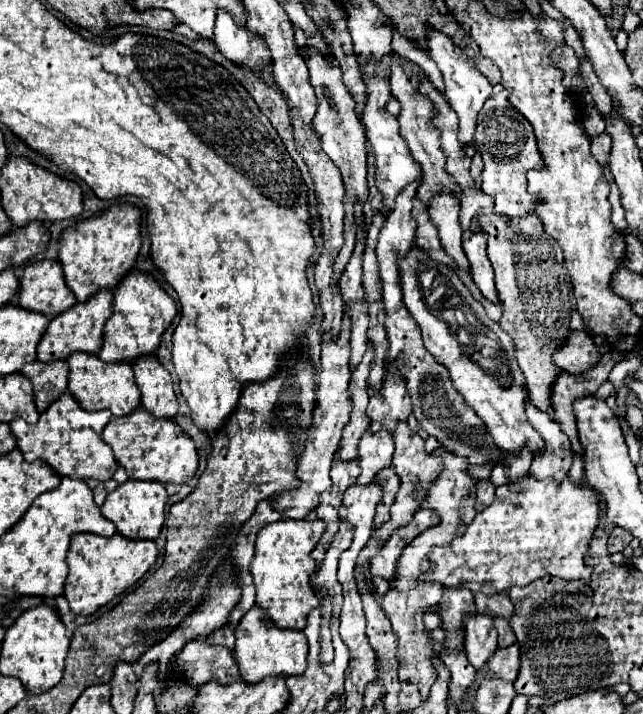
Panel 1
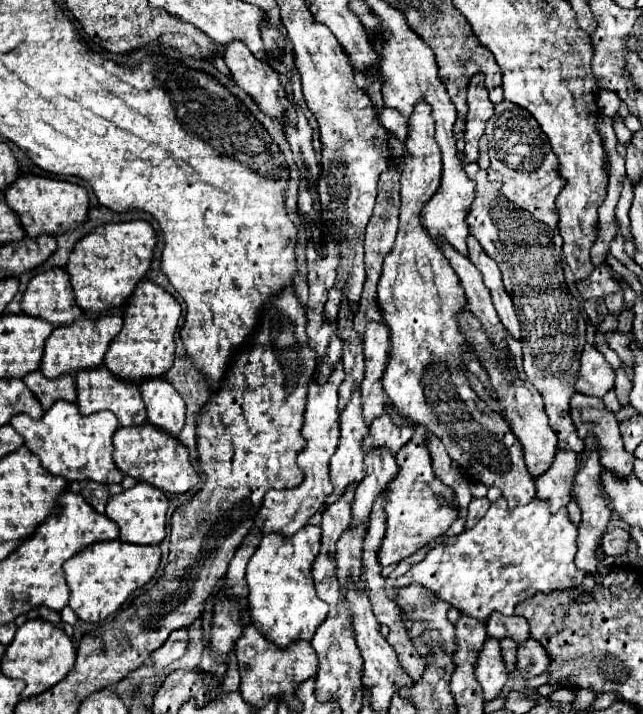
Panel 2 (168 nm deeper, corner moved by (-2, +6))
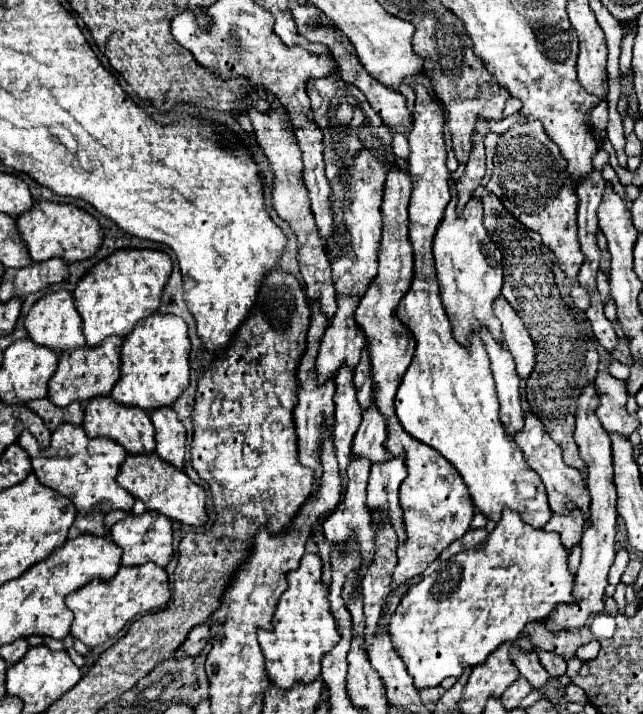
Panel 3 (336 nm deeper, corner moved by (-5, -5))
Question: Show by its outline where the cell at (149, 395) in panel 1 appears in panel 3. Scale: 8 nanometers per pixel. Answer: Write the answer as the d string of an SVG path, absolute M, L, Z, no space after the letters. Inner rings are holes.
M160 407L150 413L156 427L156 453L162 461L184 469L184 443L186 431L172 407Z

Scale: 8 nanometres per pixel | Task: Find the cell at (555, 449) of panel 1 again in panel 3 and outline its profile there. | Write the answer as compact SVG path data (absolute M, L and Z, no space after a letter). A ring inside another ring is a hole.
M572 511L572 515L552 515L552 519L542 527L544 531L554 531L560 535L560 541L564 543L566 551L570 553L574 545L580 545L582 529L584 529L584 517L580 511Z

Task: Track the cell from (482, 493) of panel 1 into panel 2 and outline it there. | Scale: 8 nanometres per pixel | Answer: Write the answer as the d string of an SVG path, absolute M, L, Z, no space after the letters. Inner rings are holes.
M473 498L471 504L469 504L469 510L467 510L469 514L467 514L465 526L473 526L475 522L479 522L485 516L485 512L487 512L489 506L491 506L491 502L487 498Z

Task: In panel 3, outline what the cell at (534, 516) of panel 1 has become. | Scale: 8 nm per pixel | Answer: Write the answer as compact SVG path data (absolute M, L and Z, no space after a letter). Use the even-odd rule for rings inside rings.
M504 511L500 523L480 547L454 555L442 563L440 571L426 575L406 591L390 617L392 645L414 677L416 689L438 687L446 677L460 677L466 667L486 663L488 655L502 643L518 639L526 623L546 619L558 605L572 603L572 587L574 577L568 571L568 553L560 537L528 527L516 511Z

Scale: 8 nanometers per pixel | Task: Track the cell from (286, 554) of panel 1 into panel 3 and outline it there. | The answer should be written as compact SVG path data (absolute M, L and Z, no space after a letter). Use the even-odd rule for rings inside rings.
M306 553L300 567L286 575L288 589L282 593L272 617L274 631L258 631L258 641L266 657L266 669L278 689L292 689L296 683L312 683L320 677L322 657L340 641L336 621L330 613L328 589L322 583L322 563L318 555Z

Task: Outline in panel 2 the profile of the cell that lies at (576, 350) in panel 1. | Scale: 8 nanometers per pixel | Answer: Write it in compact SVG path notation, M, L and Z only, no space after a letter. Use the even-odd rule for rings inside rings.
M587 344L581 354L579 378L575 382L577 392L587 392L591 396L603 398L605 392L613 388L613 382L615 382L615 372L607 364L605 356L595 346Z

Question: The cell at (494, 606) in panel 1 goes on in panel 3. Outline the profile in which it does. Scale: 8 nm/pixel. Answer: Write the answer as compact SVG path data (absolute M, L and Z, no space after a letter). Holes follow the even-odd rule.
M528 651L528 655L516 655L516 667L522 673L522 677L534 687L542 689L546 687L550 675L538 661L538 651Z

